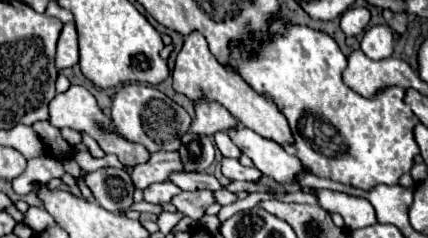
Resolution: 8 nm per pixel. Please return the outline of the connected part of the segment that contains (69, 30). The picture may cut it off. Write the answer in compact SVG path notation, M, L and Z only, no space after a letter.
M74 22L64 24L64 30L60 32L58 48L56 48L56 68L72 68L78 64L78 34Z

